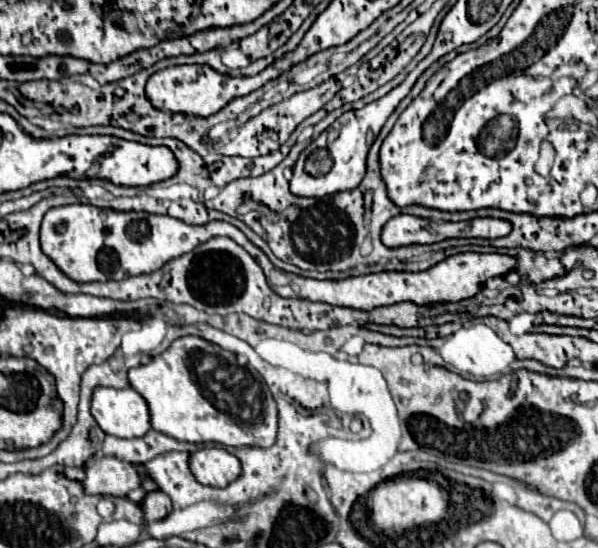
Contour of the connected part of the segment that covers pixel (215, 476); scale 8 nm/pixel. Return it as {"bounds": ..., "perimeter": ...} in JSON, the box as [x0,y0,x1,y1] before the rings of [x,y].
{"bounds":[190,447,240,485],"perimeter":[[[204,447],[190,453],[190,471],[202,485],[228,485],[240,475],[238,459],[224,447]]]}

